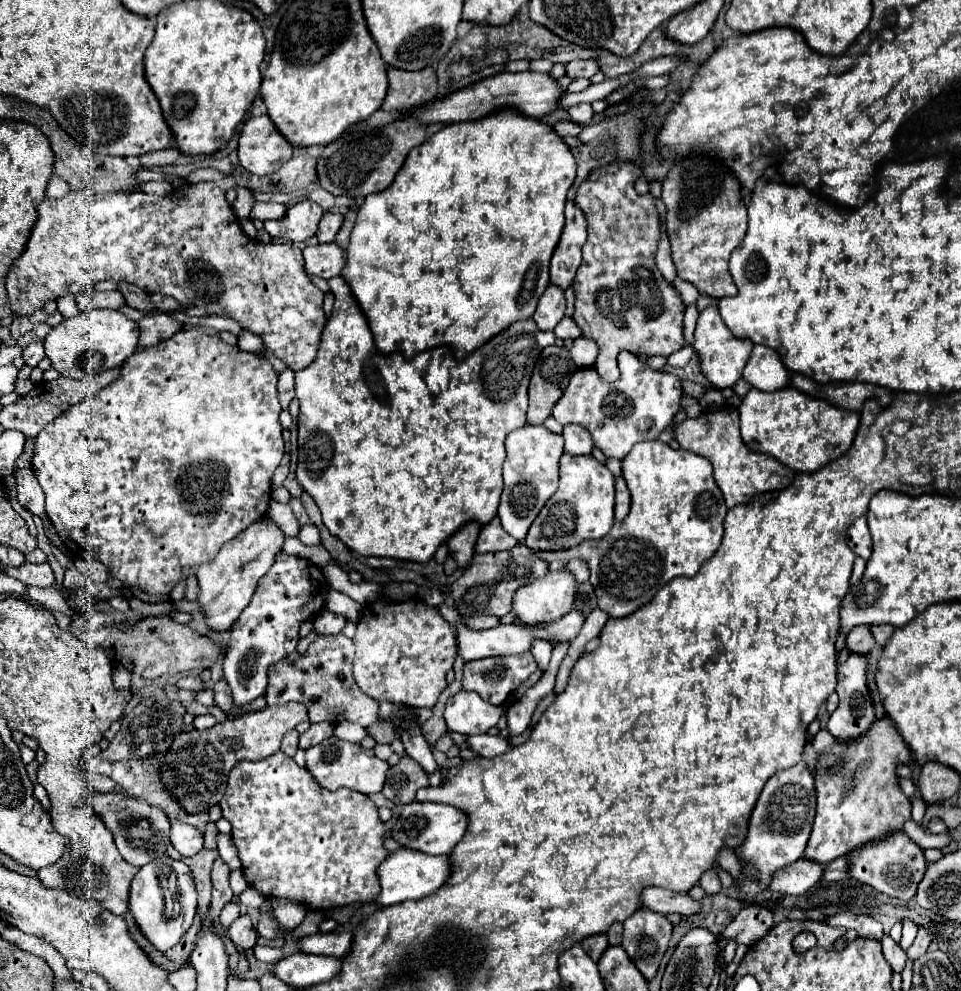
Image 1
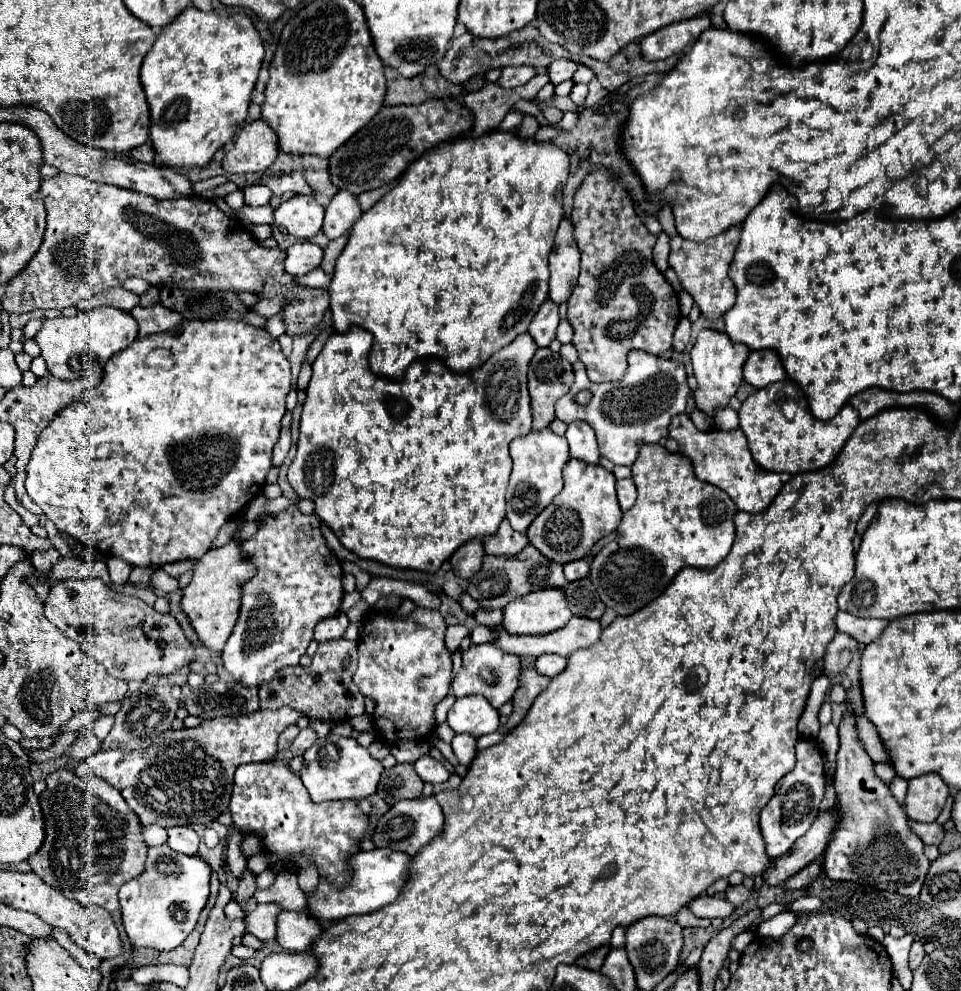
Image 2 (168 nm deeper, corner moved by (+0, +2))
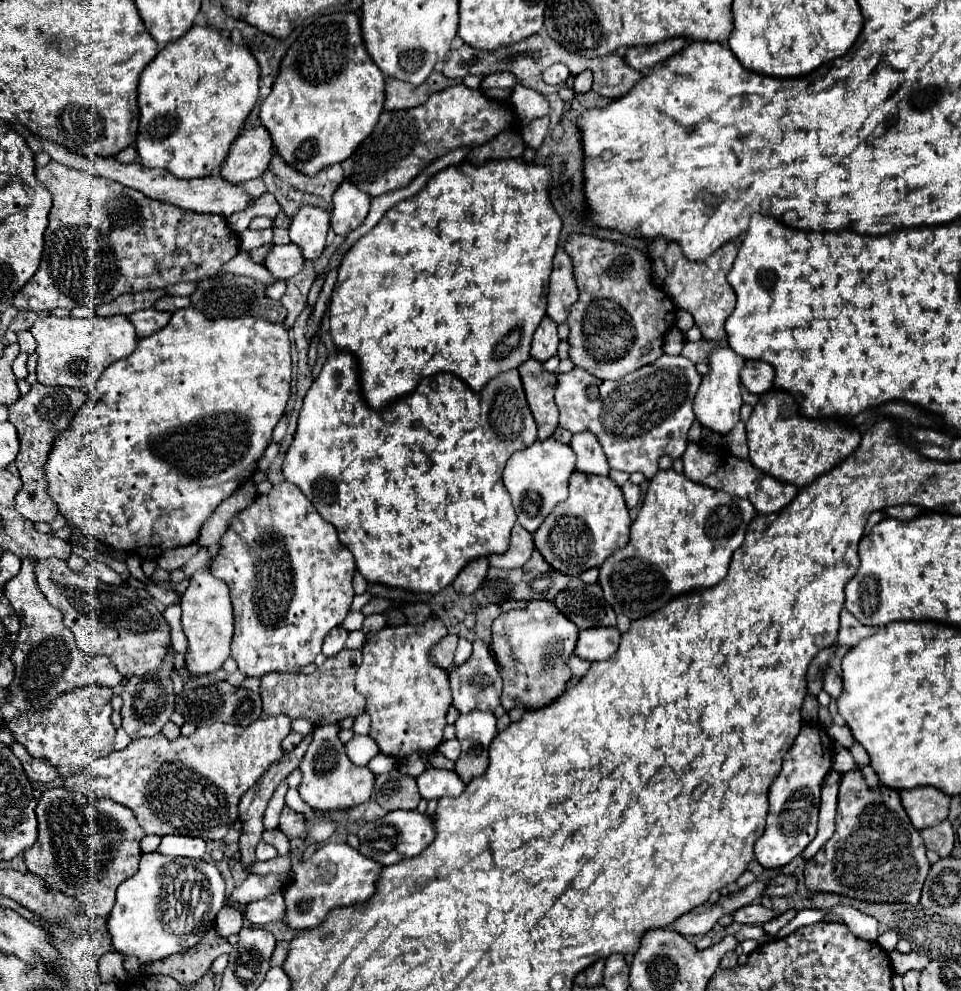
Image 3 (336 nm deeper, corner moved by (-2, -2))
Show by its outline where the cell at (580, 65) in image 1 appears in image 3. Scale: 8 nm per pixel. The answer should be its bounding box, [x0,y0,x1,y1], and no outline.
[543,63,569,85]

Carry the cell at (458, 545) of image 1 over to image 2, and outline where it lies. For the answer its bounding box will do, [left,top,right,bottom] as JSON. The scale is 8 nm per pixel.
[451,539,483,579]

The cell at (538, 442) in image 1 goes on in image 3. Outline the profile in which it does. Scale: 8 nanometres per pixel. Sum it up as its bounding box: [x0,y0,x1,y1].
[503,437,575,533]

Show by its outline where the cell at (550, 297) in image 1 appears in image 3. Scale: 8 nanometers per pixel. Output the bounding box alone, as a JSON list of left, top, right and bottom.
[531,317,559,363]

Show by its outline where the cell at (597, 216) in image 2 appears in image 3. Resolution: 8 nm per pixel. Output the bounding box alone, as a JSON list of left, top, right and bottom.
[565,235,677,379]

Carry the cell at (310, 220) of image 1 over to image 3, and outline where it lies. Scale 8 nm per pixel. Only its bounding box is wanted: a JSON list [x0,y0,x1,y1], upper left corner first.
[289,205,329,261]

